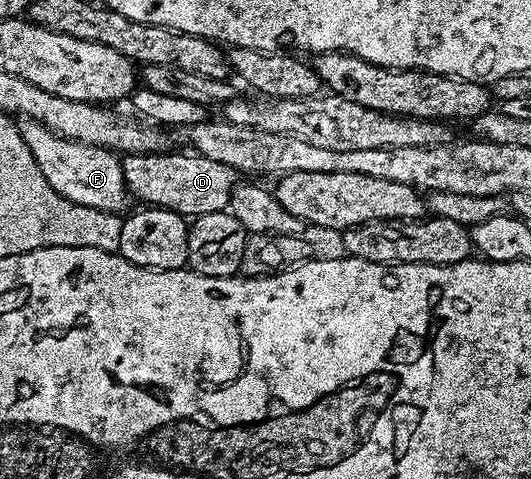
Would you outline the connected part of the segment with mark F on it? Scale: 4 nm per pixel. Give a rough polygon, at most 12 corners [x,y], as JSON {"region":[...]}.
{"region":[[18,122],[44,180],[88,208],[125,211],[119,155]]}

